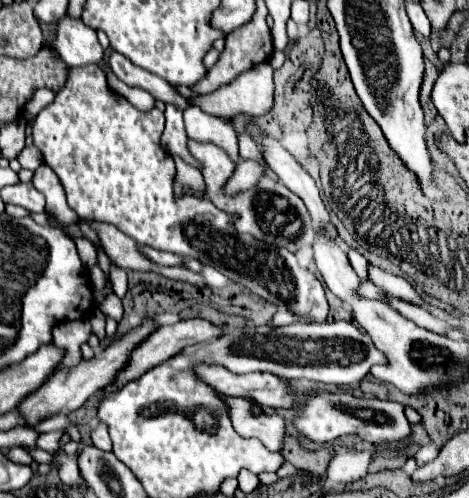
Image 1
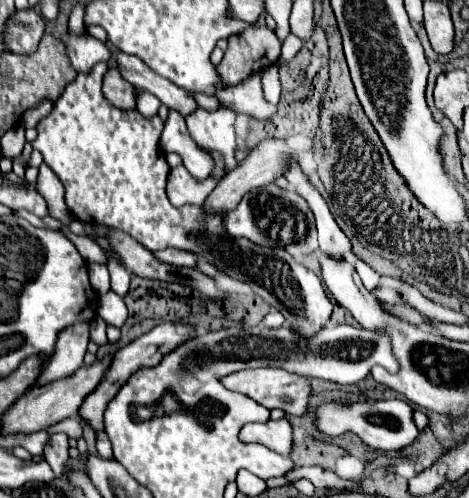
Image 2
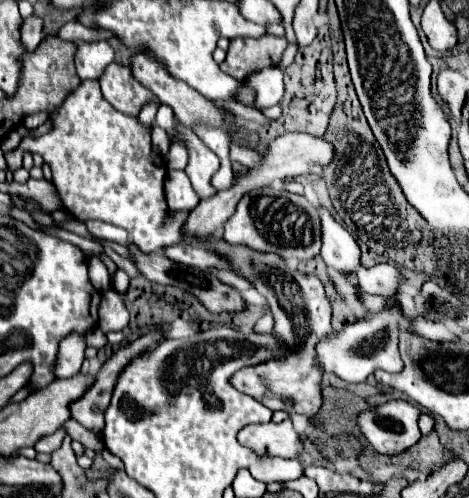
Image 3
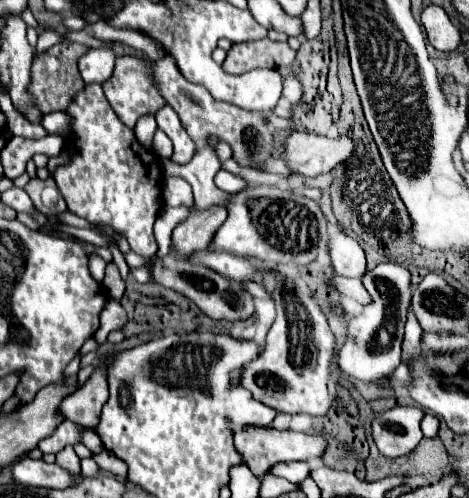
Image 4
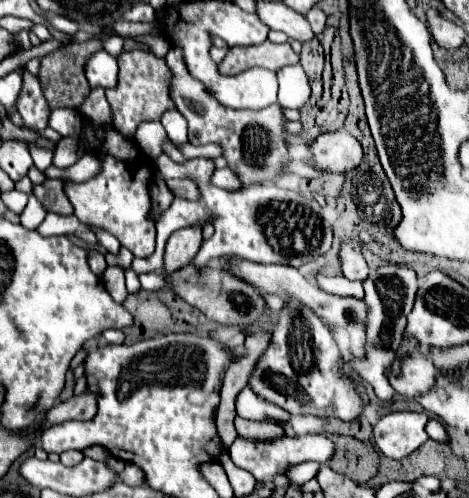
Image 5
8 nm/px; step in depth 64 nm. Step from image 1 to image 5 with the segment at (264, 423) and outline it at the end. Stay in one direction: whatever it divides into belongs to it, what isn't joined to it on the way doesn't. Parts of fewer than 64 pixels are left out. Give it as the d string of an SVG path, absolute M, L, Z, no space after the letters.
M306 434L306 436L296 436L296 438L280 438L280 440L274 440L274 442L252 442L252 440L244 440L244 438L236 438L234 444L230 446L230 454L232 454L232 462L238 466L238 468L244 468L248 470L258 482L268 482L272 480L274 476L278 474L284 474L284 470L288 470L290 466L296 466L296 464L302 464L302 462L308 462L308 460L316 460L320 464L328 464L332 460L336 452L336 446L332 440L324 438L324 436L312 436L312 434Z

